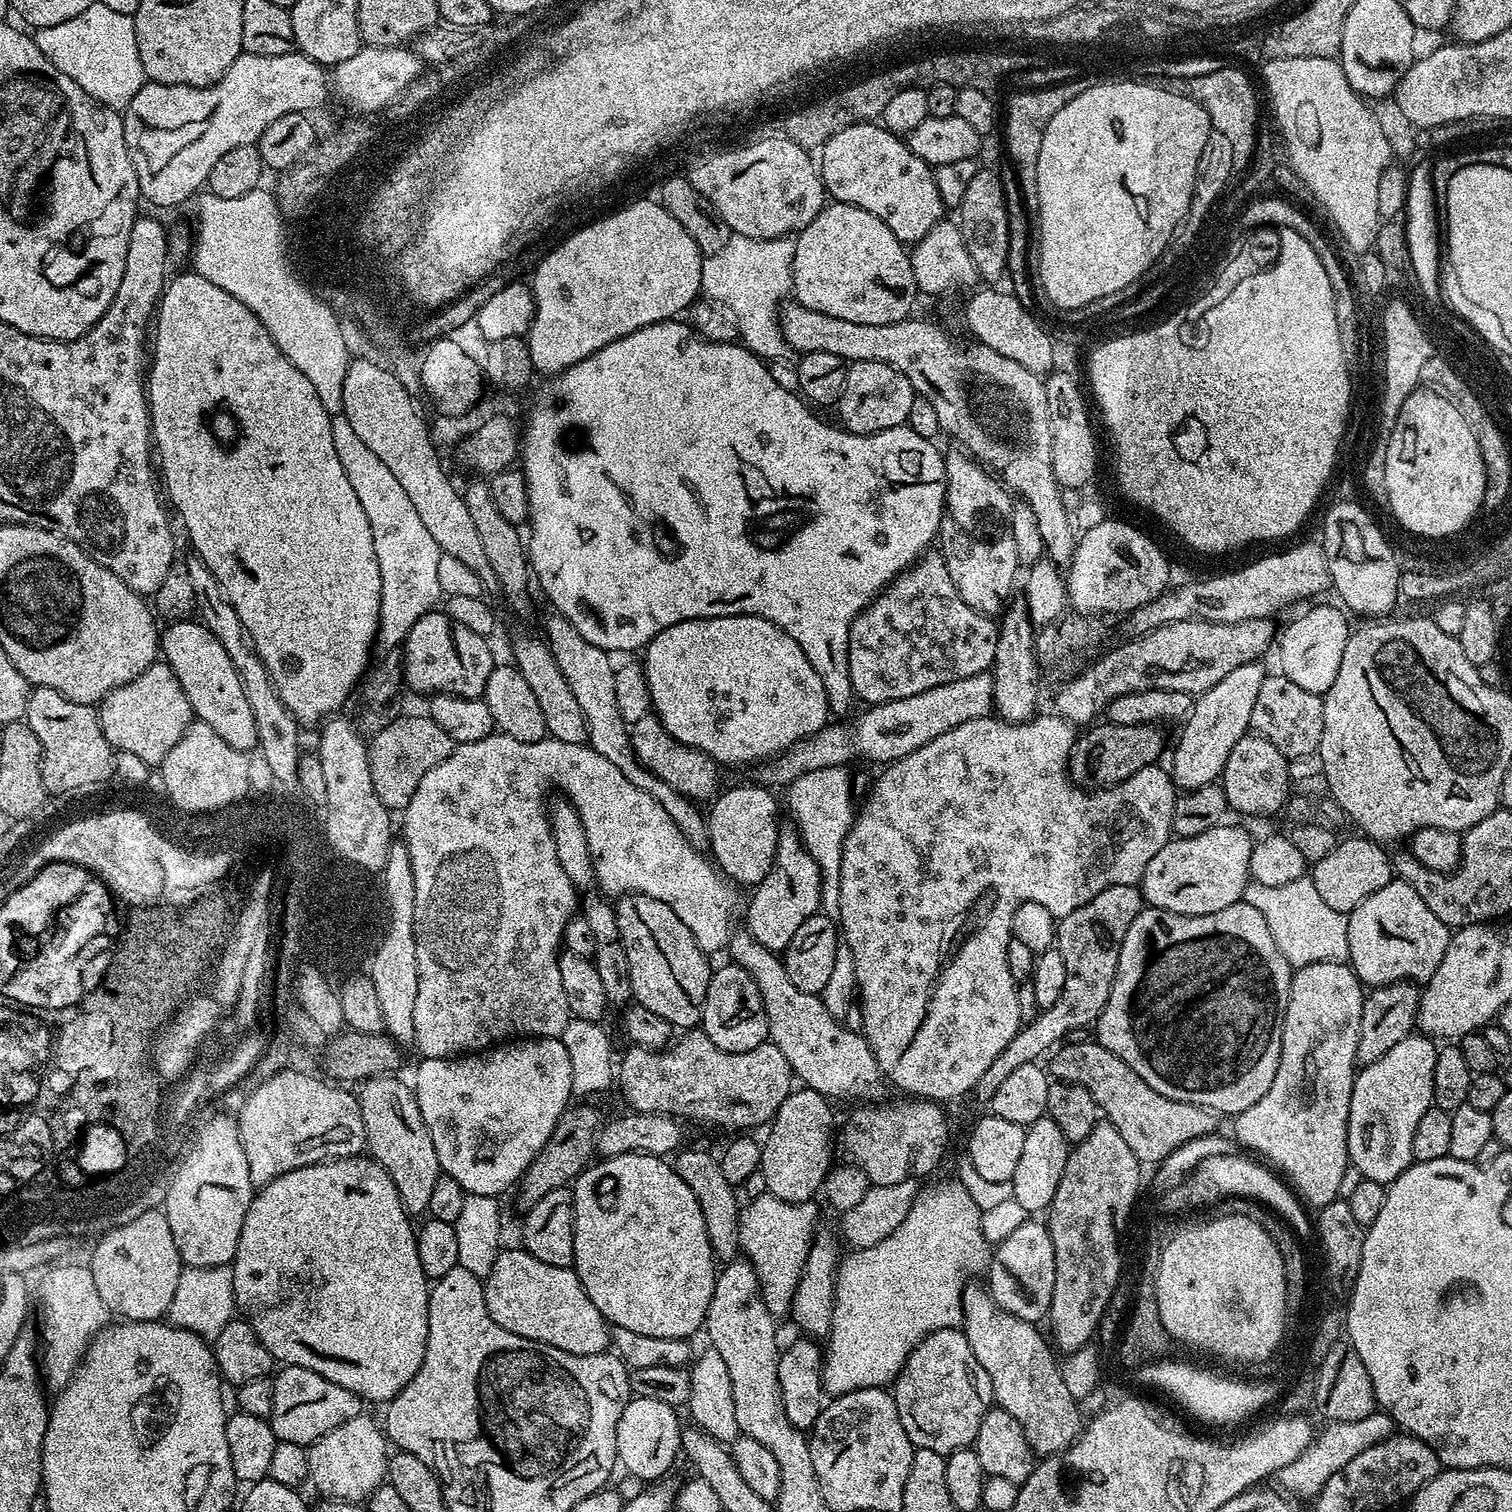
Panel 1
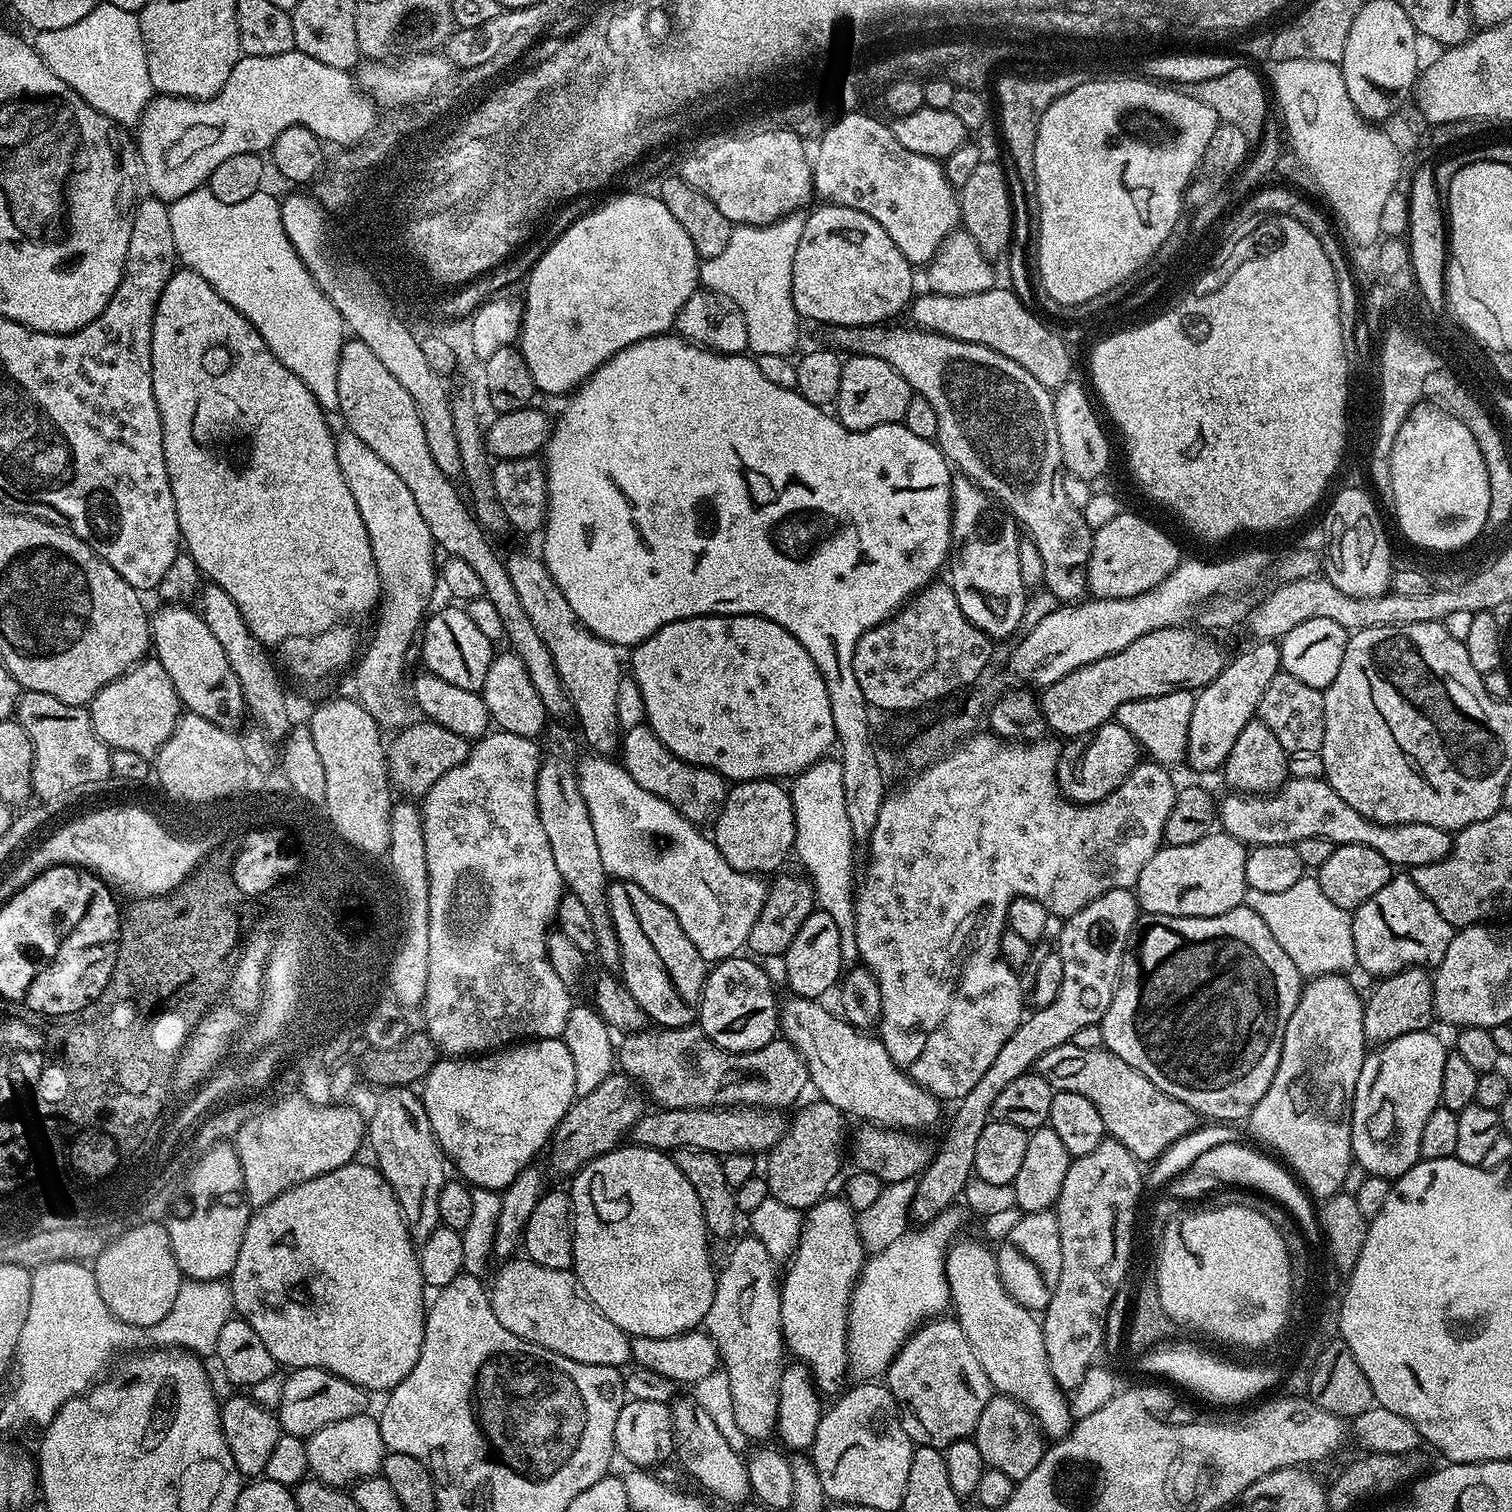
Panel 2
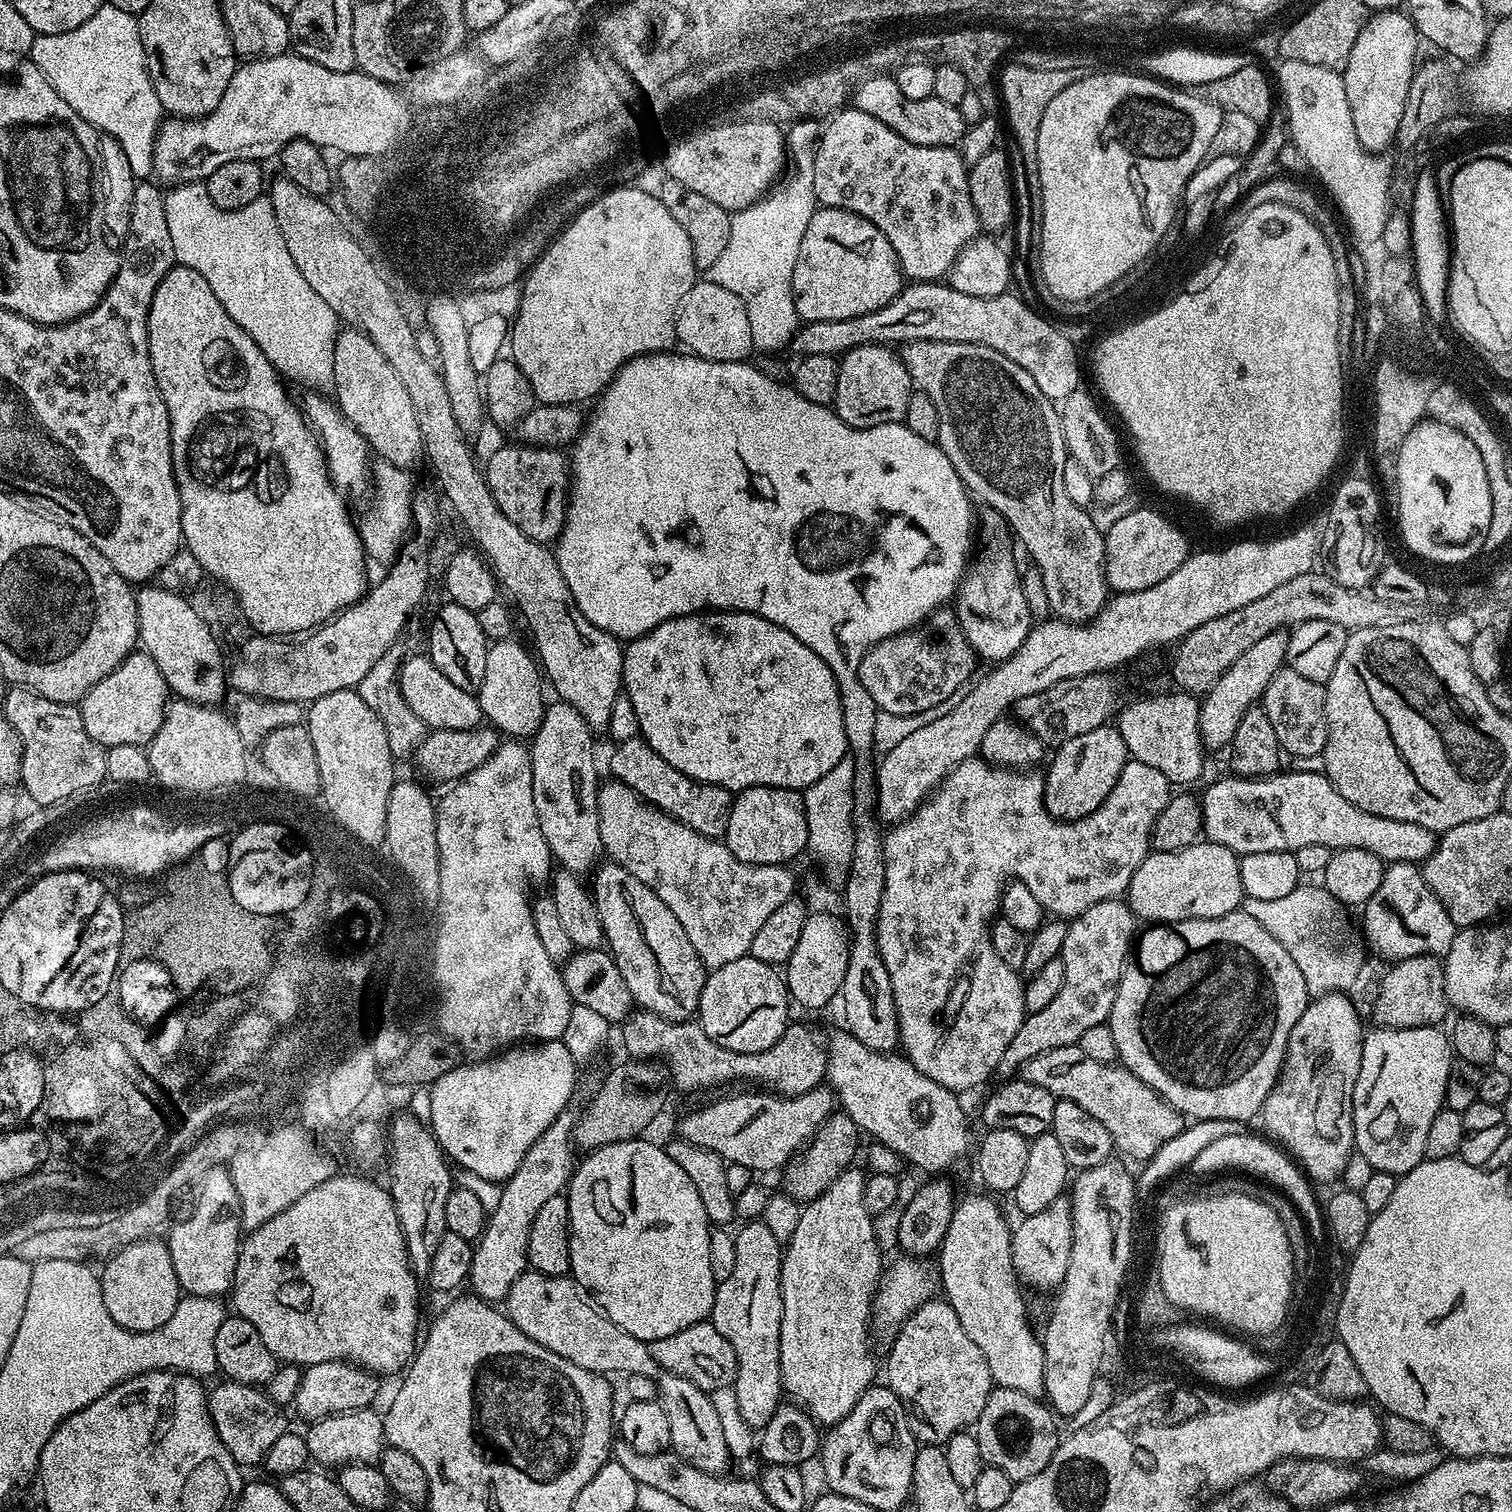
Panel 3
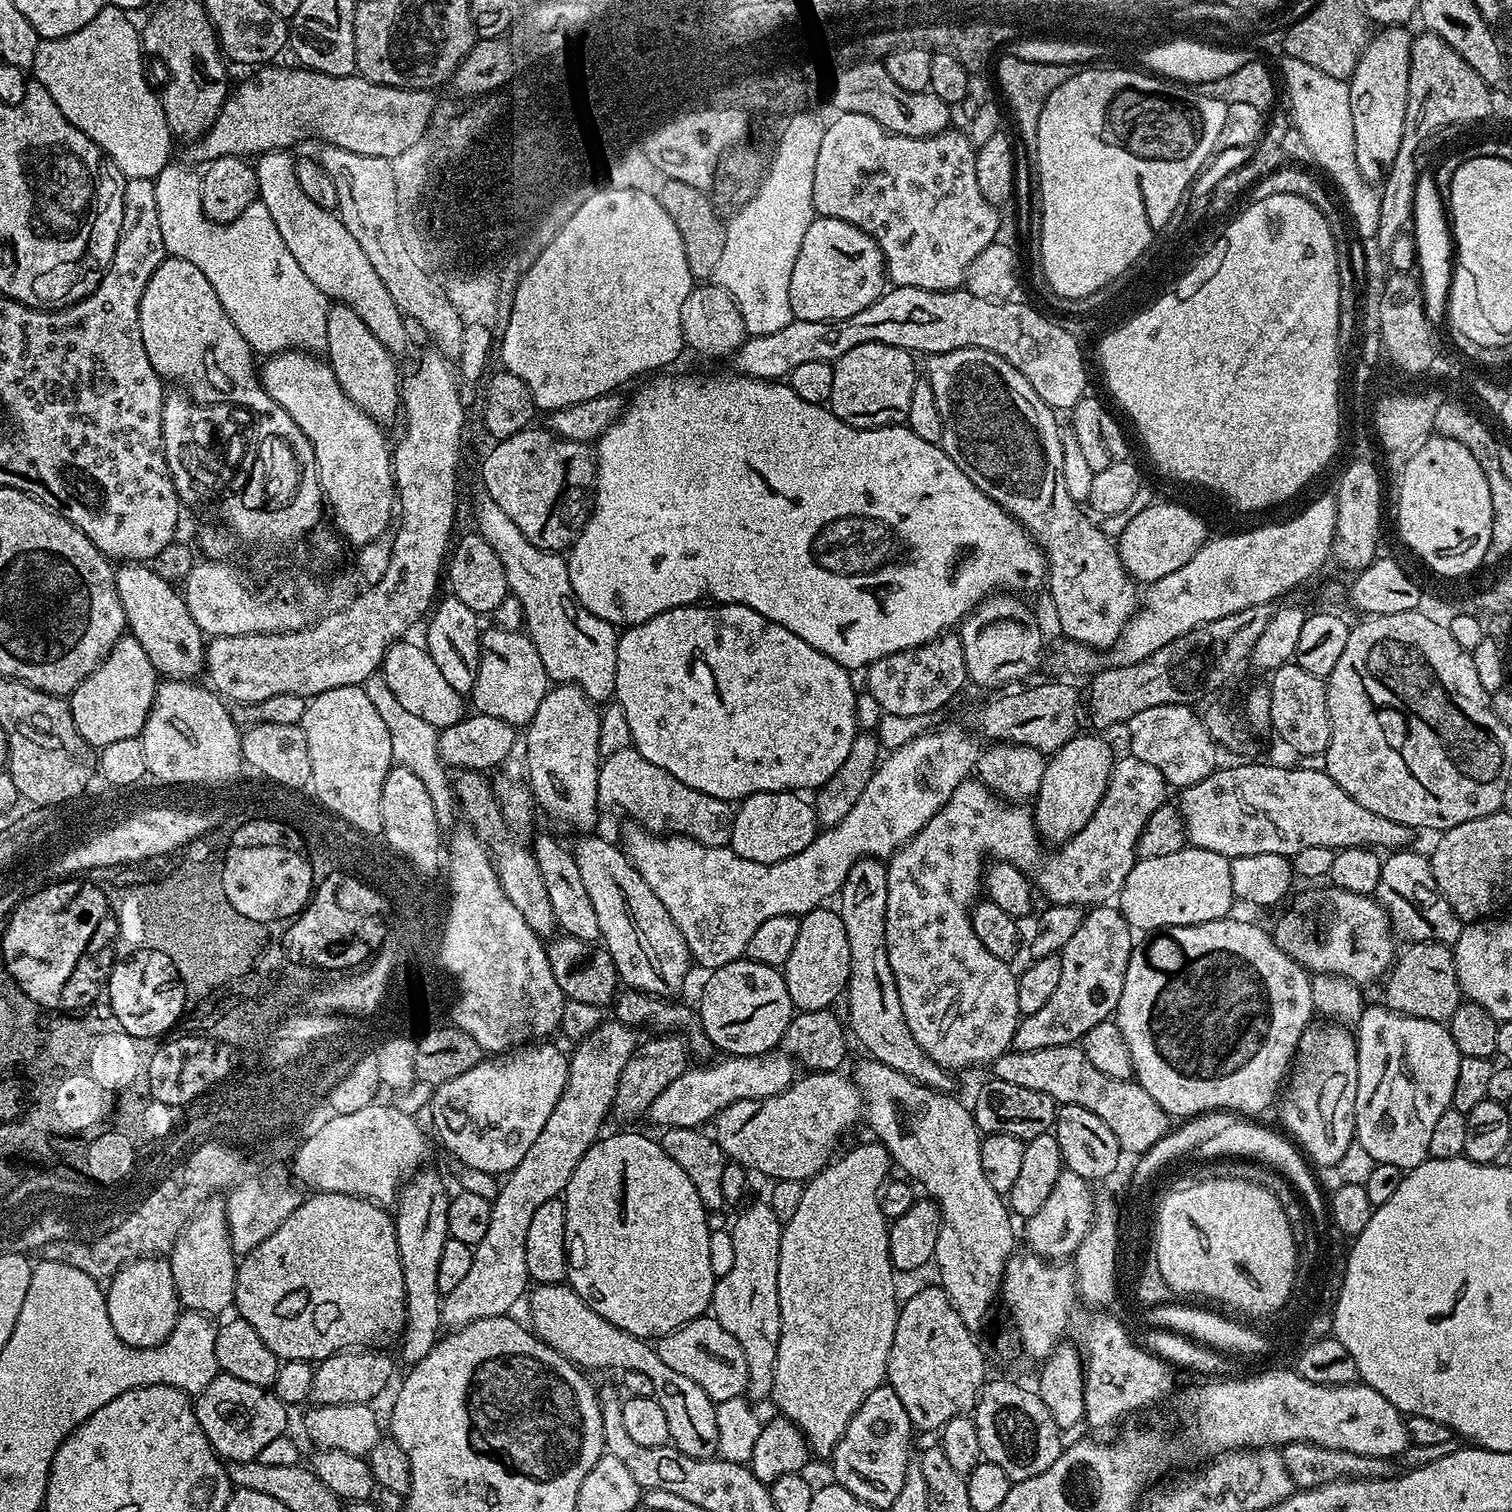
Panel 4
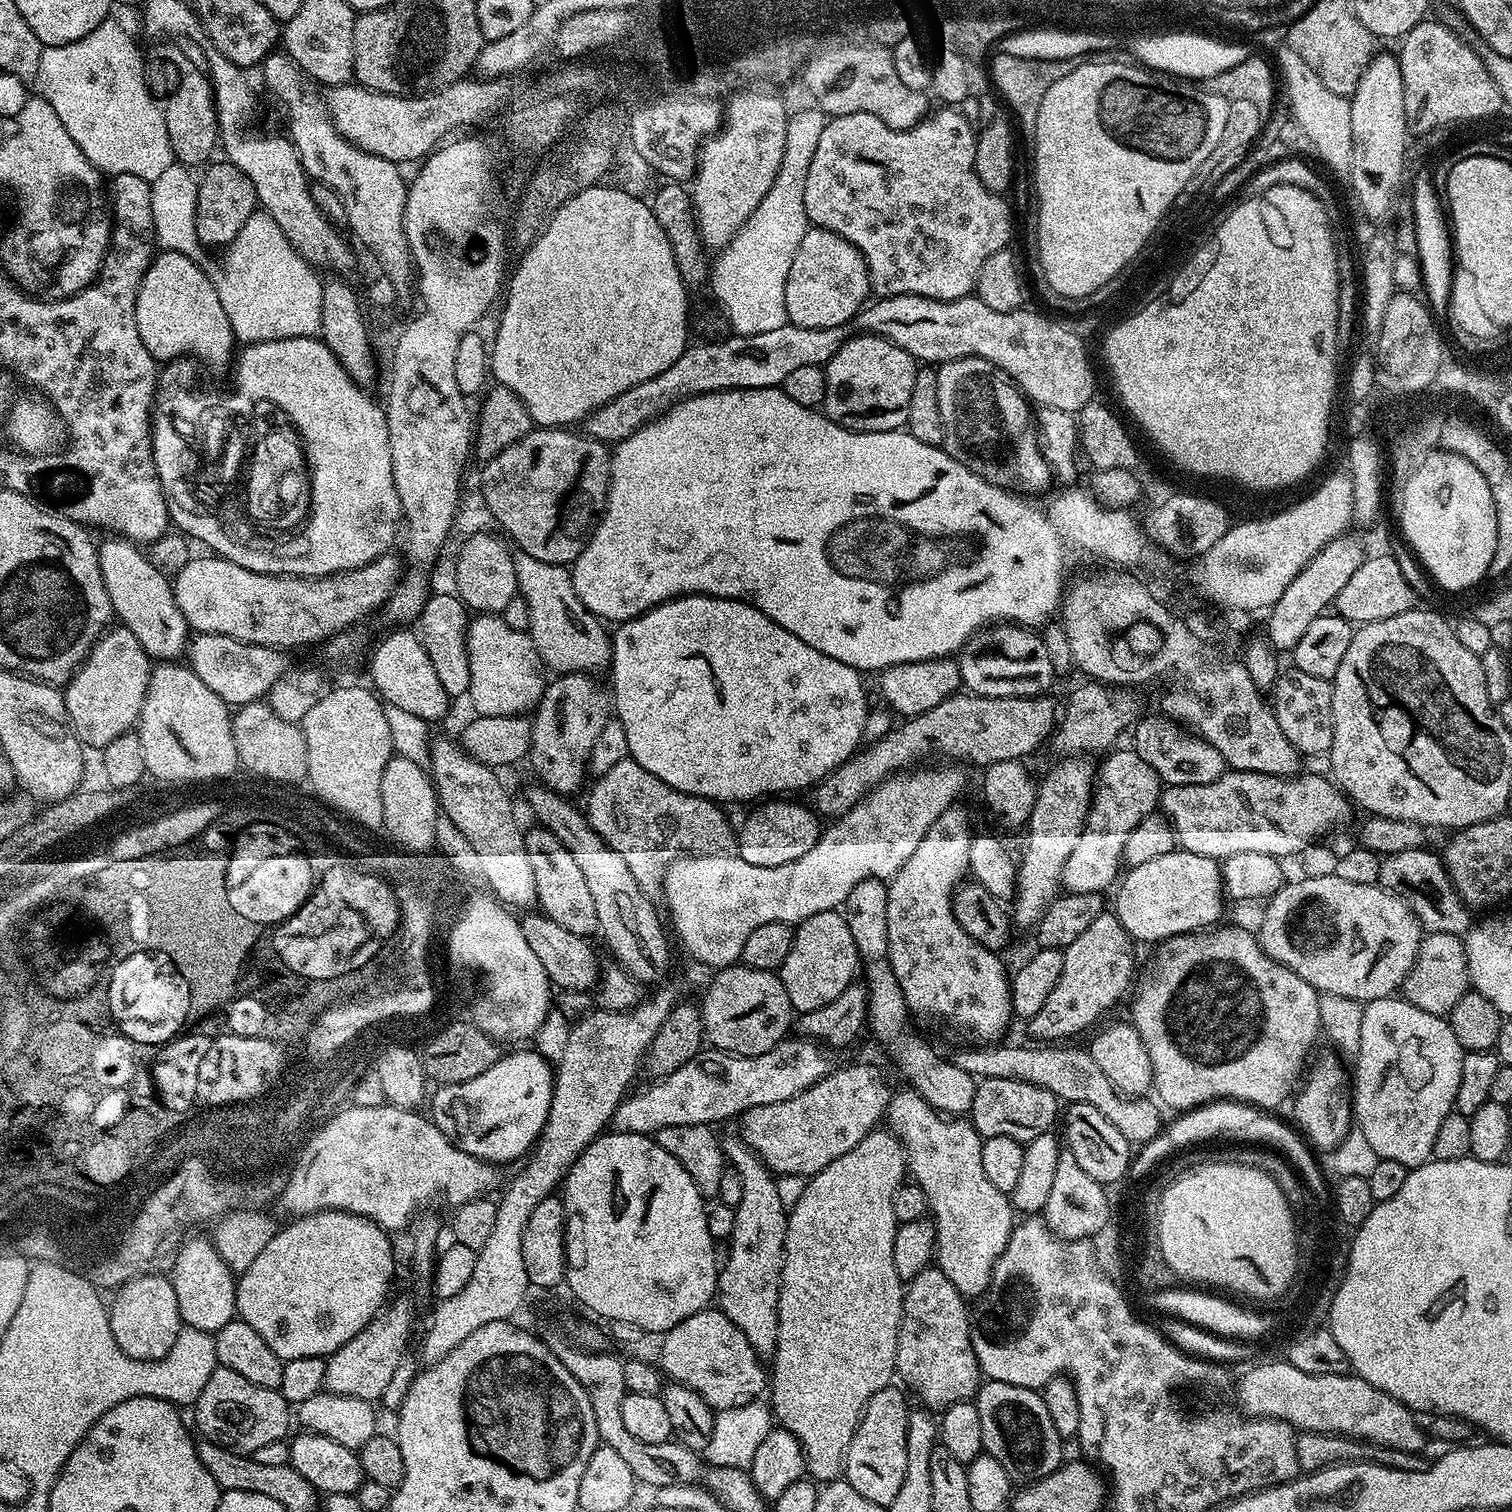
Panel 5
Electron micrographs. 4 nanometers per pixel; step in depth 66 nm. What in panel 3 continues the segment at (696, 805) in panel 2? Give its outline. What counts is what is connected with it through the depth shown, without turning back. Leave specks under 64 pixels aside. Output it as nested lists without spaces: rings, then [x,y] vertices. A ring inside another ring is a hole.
[[[640,736],[629,740],[621,740],[615,745],[612,757],[608,760],[608,768],[619,783],[630,786],[647,804],[653,804],[659,812],[673,816],[678,822],[690,826],[698,834],[713,838],[723,837],[730,810],[733,793],[727,788],[719,788],[713,784],[700,784],[694,778],[682,774],[682,770],[674,770],[666,758],[654,754],[654,750]]]

